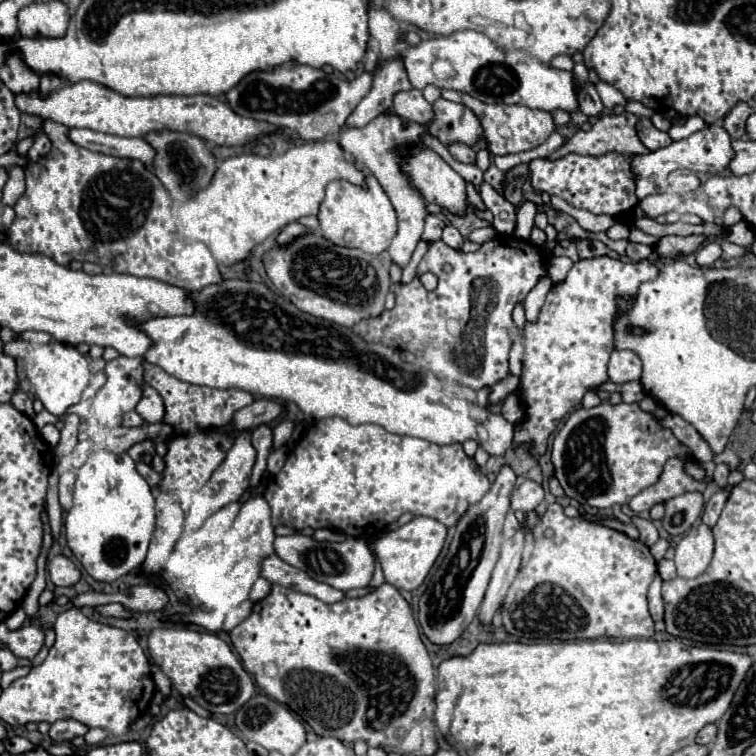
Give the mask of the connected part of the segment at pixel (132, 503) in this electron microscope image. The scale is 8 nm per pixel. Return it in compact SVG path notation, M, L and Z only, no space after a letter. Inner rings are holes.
M98 448L91 450L85 464L73 468L77 480L73 484L73 508L65 516L65 536L71 552L83 564L83 568L99 582L113 582L141 566L147 554L149 540L155 530L155 498L145 478L137 472L133 458L113 452L99 452Z

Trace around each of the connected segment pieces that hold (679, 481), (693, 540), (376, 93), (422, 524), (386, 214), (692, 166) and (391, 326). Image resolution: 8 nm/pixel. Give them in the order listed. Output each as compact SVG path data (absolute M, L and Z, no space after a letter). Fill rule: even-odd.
M671 458L671 462L667 462L667 466L665 466L665 470L663 470L663 474L659 478L659 482L655 486L645 488L635 498L631 498L629 508L635 514L639 514L643 510L649 510L657 502L665 502L665 500L669 500L673 496L679 496L679 494L685 494L685 492L691 492L691 490L703 492L705 490L705 484L695 482L683 470L683 462L681 460Z
M699 524L687 534L675 548L675 566L677 576L681 578L697 578L707 570L713 558L713 534L711 528Z
M399 60L379 64L371 92L355 106L345 126L363 128L367 122L377 118L379 114L391 110L391 100L399 90L411 90L411 88L413 86L407 78L407 72Z
M417 516L411 522L407 522L405 526L371 540L369 548L375 556L375 560L383 568L385 582L399 588L399 590L411 592L423 584L425 576L429 574L431 566L435 564L435 560L437 560L437 556L445 544L445 536L447 536L447 528L441 522L437 522L433 518Z
M367 174L365 176L367 188L355 186L347 180L333 180L327 186L327 194L323 202L319 204L319 224L323 230L323 236L337 244L347 248L359 248L369 254L381 254L389 248L393 236L397 234L397 216L395 208L385 194L385 190L379 186L377 178Z
M715 122L711 126L705 126L703 130L691 134L685 140L679 142L671 142L665 148L657 148L655 152L647 152L647 154L633 154L631 156L631 172L633 172L633 180L635 180L635 194L639 200L643 200L645 196L653 194L653 186L657 192L661 192L663 186L667 186L667 176L669 172L675 170L691 170L691 172L707 172L707 174L717 174L721 170L725 170L729 166L733 158L733 148L731 148L731 138L727 134L727 130Z
M497 236L485 244L477 252L463 252L449 248L443 240L433 242L417 266L417 276L409 282L391 284L391 292L395 294L395 306L391 310L383 310L375 318L365 318L353 326L355 334L367 338L367 342L379 342L397 350L407 350L415 356L417 364L431 370L445 388L449 386L467 386L479 390L483 386L493 386L495 382L509 376L509 350L511 336L509 328L513 326L511 310L517 302L523 302L527 292L537 284L541 276L547 274L545 256L539 246L531 242L517 242L513 236ZM449 262L453 266L451 272L443 272L443 264ZM433 272L439 278L435 290L425 290L419 282L419 274Z

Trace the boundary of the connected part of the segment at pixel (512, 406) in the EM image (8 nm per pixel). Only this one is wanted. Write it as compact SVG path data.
M513 392L513 394L505 400L501 414L503 414L505 420L509 420L511 424L517 424L517 422L523 420L525 414L523 414L523 406L521 406L521 400L519 400L519 394L517 394L517 392Z

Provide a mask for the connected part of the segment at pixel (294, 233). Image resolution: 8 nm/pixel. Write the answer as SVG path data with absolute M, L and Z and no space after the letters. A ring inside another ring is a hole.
M291 222L289 226L285 226L283 230L281 230L281 234L279 234L279 238L277 238L277 244L287 244L287 242L291 242L291 238L297 238L299 234L305 234L307 232L307 228L305 226L301 226L299 222Z

